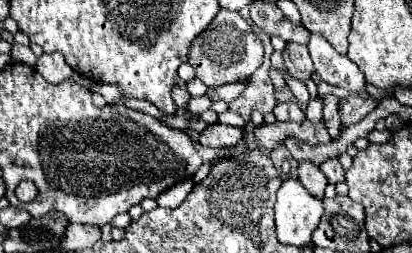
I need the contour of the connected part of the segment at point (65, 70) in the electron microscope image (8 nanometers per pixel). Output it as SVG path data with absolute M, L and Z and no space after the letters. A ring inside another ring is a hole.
M53 52L53 54L41 54L37 64L35 64L35 70L51 84L59 84L59 82L65 82L73 76L73 70L71 66L65 62L65 58L59 54L59 52Z

